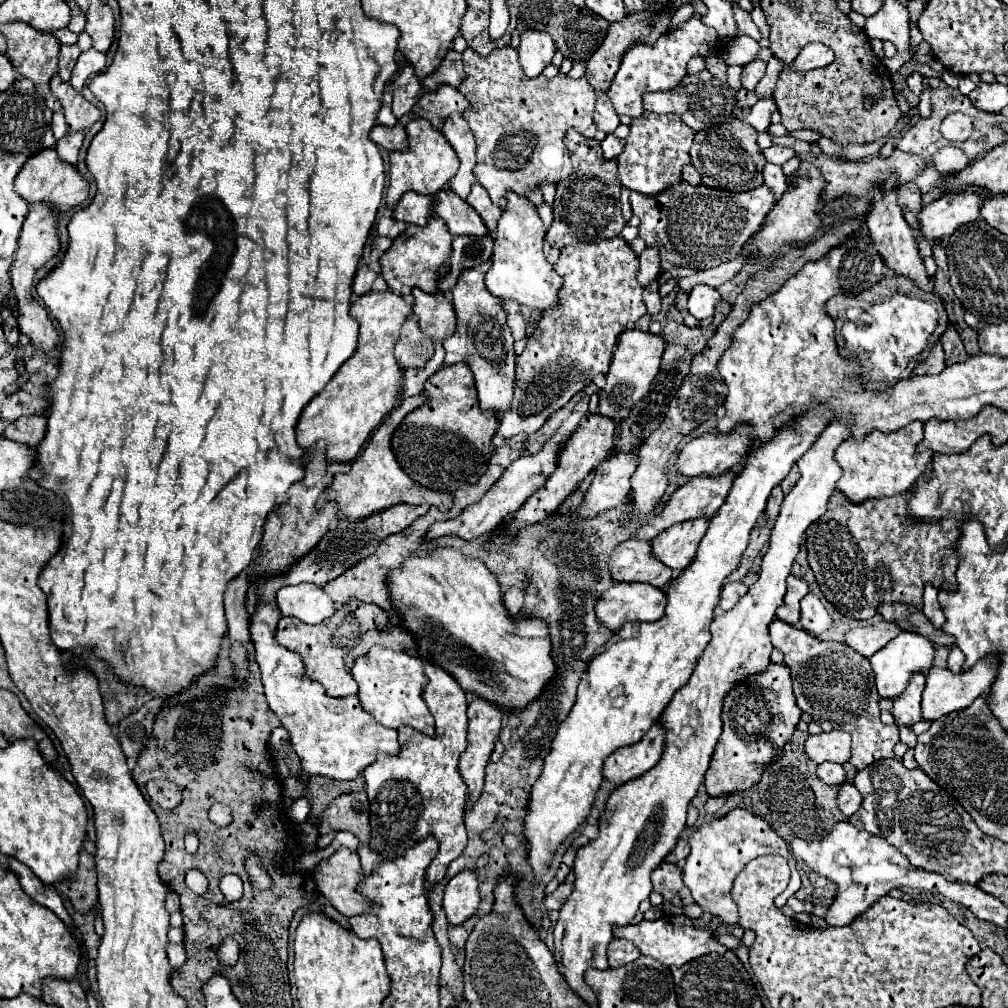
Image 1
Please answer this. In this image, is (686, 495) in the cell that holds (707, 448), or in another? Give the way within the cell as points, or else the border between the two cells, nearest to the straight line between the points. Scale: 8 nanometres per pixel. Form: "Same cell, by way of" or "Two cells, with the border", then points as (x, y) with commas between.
Two cells, with the border (685, 480), (693, 479), (695, 476), (700, 475), (716, 476), (721, 475), (723, 472), (732, 469), (737, 470)

